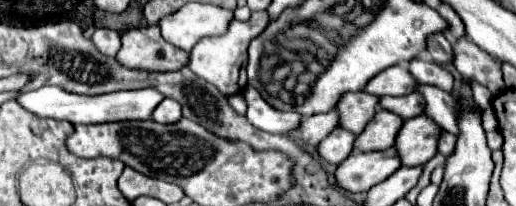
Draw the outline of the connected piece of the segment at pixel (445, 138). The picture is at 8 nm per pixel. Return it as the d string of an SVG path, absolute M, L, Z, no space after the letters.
M441 132L441 136L439 136L439 146L437 146L437 150L443 154L443 156L449 156L451 152L453 152L453 148L455 148L455 134L449 134L449 132Z

